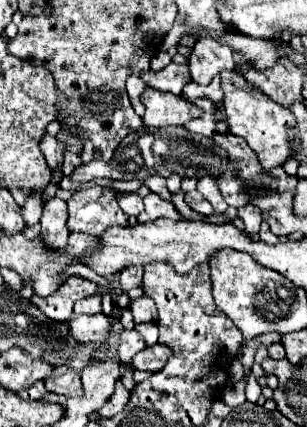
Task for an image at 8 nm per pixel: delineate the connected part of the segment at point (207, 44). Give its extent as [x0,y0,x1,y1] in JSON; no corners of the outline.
[188,38,234,86]

